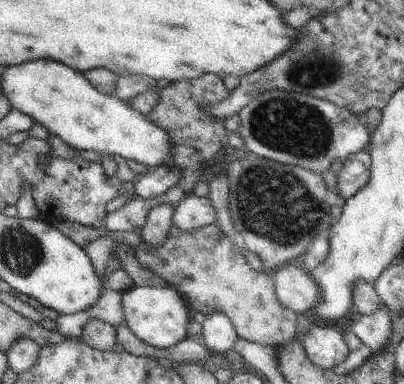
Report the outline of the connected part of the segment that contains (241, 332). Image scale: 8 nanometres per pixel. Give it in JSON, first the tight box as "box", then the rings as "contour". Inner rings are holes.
{"box":[134,224,299,349],"contour":[[[173,224],[166,241],[161,246],[149,246],[141,242],[134,251],[134,255],[144,269],[149,269],[155,276],[172,286],[190,311],[200,312],[206,318],[216,312],[225,313],[239,338],[275,349],[299,338],[296,334],[298,313],[285,308],[276,299],[273,272],[254,271],[248,265],[241,247],[232,243],[216,224],[197,230],[181,230]]]}

